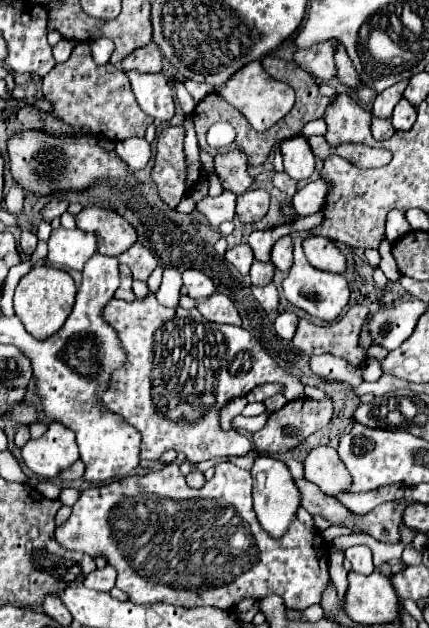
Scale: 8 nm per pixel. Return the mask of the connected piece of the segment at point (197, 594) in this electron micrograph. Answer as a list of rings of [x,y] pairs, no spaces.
[[[171,463],[167,465],[165,469],[161,471],[151,471],[147,473],[145,477],[125,477],[125,479],[119,479],[119,481],[113,481],[109,485],[103,485],[103,487],[91,487],[87,491],[83,491],[81,499],[73,505],[73,511],[71,511],[71,517],[69,521],[63,525],[63,527],[57,527],[55,531],[55,539],[59,541],[61,547],[69,549],[69,551],[81,551],[81,553],[87,553],[87,555],[105,555],[109,565],[113,565],[117,569],[117,587],[121,591],[125,591],[133,603],[171,603],[171,605],[179,605],[179,607],[187,607],[187,609],[193,609],[193,607],[217,607],[217,609],[223,609],[223,611],[231,611],[241,599],[245,597],[251,597],[255,601],[263,599],[265,595],[279,595],[283,597],[287,609],[293,609],[293,611],[305,611],[307,607],[315,605],[315,603],[321,603],[321,595],[329,583],[329,571],[327,571],[327,557],[329,557],[329,549],[327,549],[327,543],[325,539],[321,539],[313,529],[305,527],[301,521],[293,521],[289,525],[289,529],[285,531],[283,537],[275,539],[271,537],[257,521],[255,517],[255,511],[253,511],[253,505],[251,505],[251,473],[245,471],[245,469],[239,469],[235,467],[233,463],[219,463],[215,467],[215,475],[211,481],[205,483],[203,489],[191,489],[187,487],[185,483],[185,477],[181,475],[179,471],[179,465],[177,463]]]

